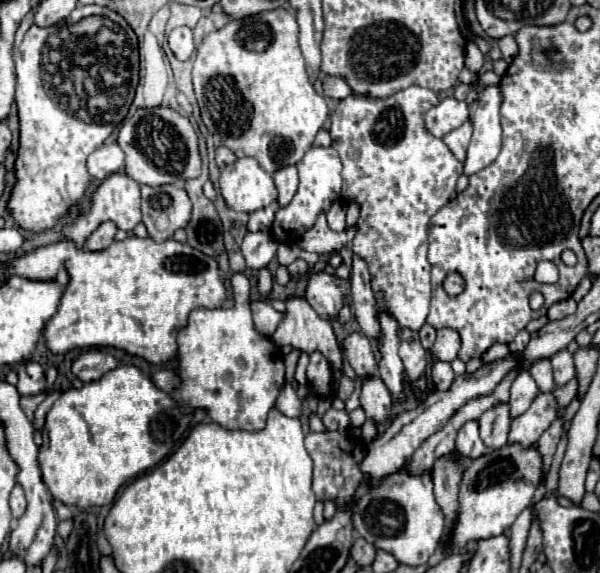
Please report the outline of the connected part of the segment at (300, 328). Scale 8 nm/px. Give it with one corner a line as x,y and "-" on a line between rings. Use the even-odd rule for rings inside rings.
289,296
285,300
285,306
287,306
287,316
285,320
279,324
279,328
275,330
275,334
271,336
271,340
277,344
277,346
293,346
293,348
299,348
307,354
313,354
313,352
321,352
327,362
331,364
331,368
335,370
342,370
343,366
343,352
340,344
337,344
335,340
335,334
333,334
333,328
327,320
319,318
317,312
313,312
313,308
307,304
305,298
299,298
299,296

